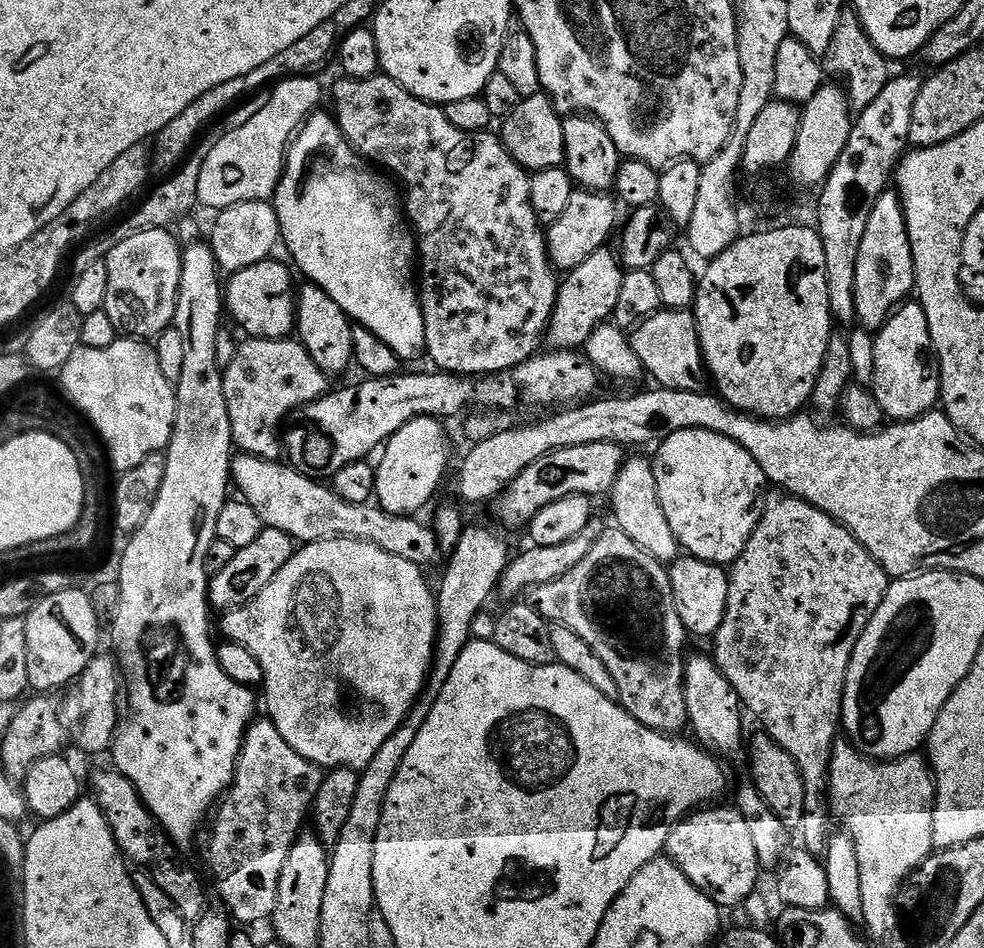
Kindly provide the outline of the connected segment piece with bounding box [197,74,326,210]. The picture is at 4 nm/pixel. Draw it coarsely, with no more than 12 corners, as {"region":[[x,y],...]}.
{"region":[[315,75],[285,78],[202,162],[201,205],[271,201],[288,145],[321,107]]}

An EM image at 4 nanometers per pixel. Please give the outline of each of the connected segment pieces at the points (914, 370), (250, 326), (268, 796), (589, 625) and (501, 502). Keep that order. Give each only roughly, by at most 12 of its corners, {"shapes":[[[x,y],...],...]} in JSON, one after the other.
{"shapes":[[[919,302],[875,333],[870,390],[892,422],[941,403]],[[269,258],[227,277],[227,315],[254,340],[296,327],[293,269]],[[270,718],[244,733],[208,868],[237,925],[267,921],[319,764]],[[609,527],[526,602],[642,726],[688,728],[668,568]],[[554,450],[496,497],[499,527],[527,529],[546,506],[611,493],[626,452]]]}

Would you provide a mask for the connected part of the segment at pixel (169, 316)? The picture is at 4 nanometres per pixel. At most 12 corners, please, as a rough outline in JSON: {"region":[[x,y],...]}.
{"region":[[167,228],[110,250],[117,337],[173,327],[184,257]]}

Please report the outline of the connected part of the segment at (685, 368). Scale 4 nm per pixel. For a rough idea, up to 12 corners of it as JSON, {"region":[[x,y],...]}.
{"region":[[661,310],[631,329],[661,388],[705,391],[695,315]]}

